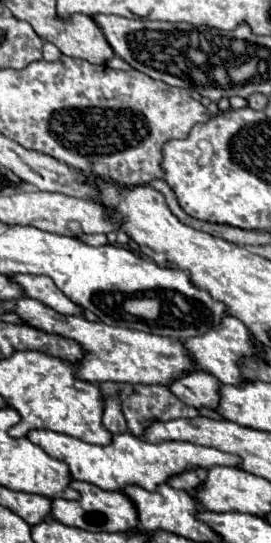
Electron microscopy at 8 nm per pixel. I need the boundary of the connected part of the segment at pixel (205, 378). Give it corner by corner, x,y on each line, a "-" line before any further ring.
194,371
186,373
182,379
170,385
170,391
184,403
200,409
216,409
216,403
220,403
220,395
216,395
216,387
222,387
218,379
212,379
206,371

